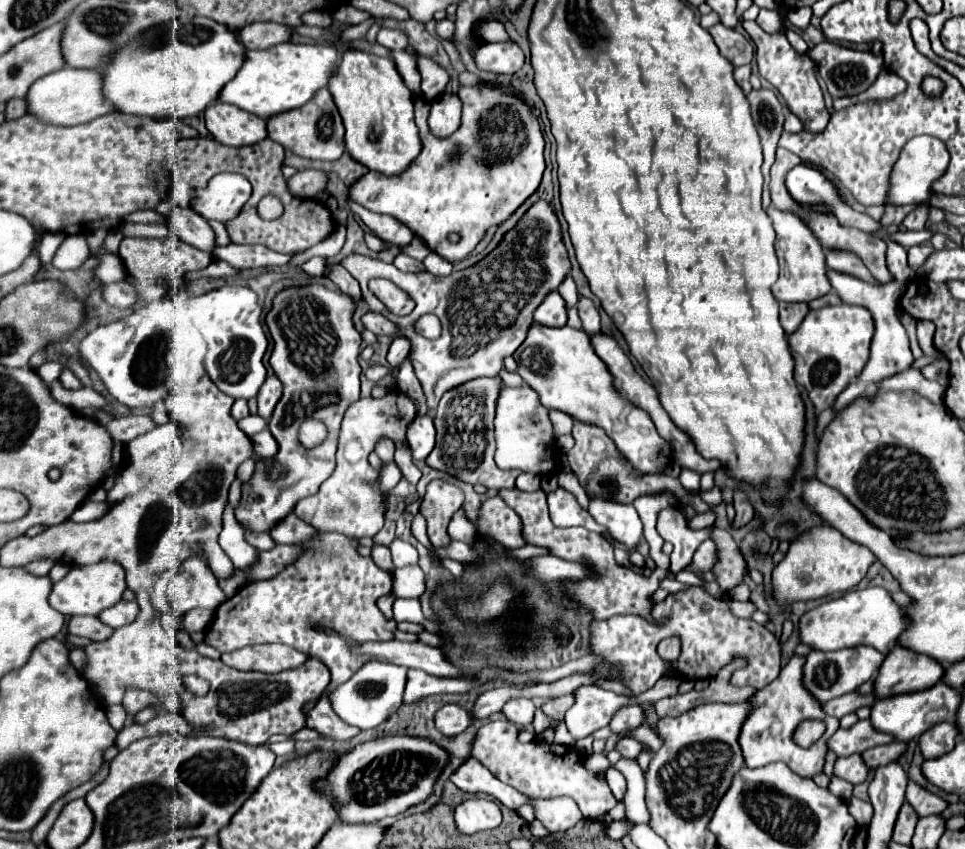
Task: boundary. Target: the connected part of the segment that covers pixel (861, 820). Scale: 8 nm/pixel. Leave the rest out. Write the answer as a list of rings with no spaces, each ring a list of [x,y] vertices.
[[[852,796],[848,800],[848,810],[860,826],[866,826],[872,820],[872,804],[870,802],[864,802],[864,800],[858,800],[858,798]]]

